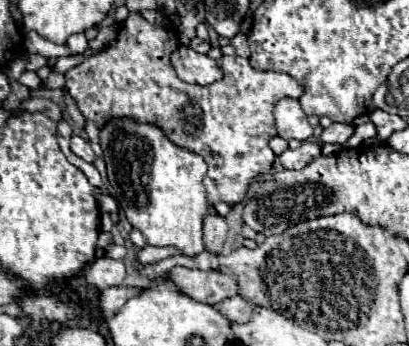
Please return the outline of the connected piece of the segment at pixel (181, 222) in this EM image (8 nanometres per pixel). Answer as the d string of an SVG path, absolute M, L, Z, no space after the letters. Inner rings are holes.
M115 119L101 127L101 149L115 199L129 223L143 233L149 245L177 247L181 255L203 253L203 219L209 213L203 177L205 161L173 145L161 129L133 119Z

